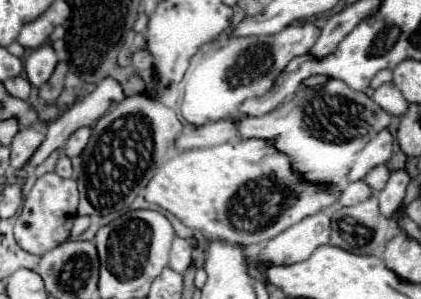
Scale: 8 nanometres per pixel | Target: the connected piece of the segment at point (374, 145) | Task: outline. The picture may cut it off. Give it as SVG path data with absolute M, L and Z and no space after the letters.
M383 129L381 133L377 133L369 143L367 147L357 155L355 163L351 165L349 169L349 175L347 179L349 181L359 181L363 179L373 167L377 165L383 165L391 159L393 155L393 137L387 129Z

